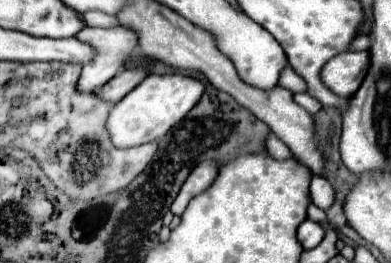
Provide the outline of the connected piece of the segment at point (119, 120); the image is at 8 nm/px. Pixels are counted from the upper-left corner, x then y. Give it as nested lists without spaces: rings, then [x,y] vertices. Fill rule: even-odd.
[[[148,75],[136,89],[132,89],[122,101],[118,101],[108,115],[108,133],[112,145],[118,149],[136,147],[152,141],[160,141],[168,129],[172,129],[186,113],[198,103],[204,85],[184,75]]]

